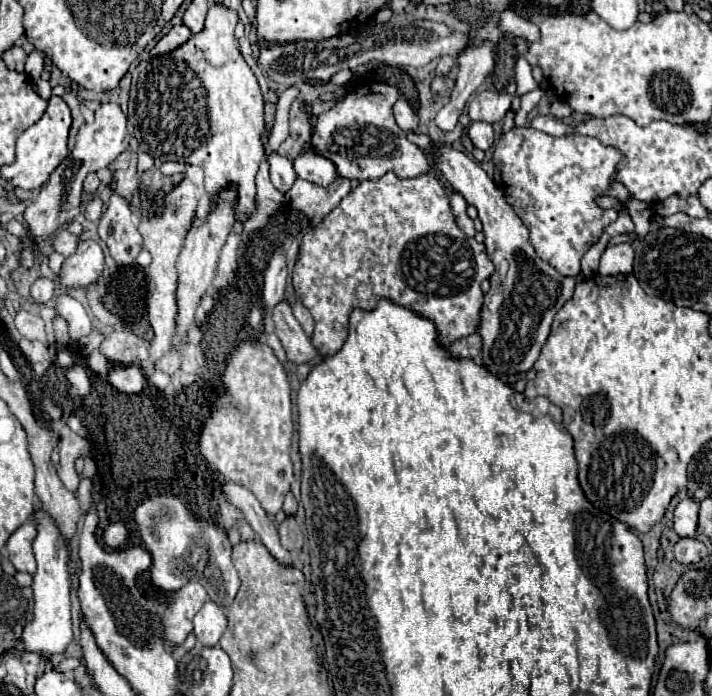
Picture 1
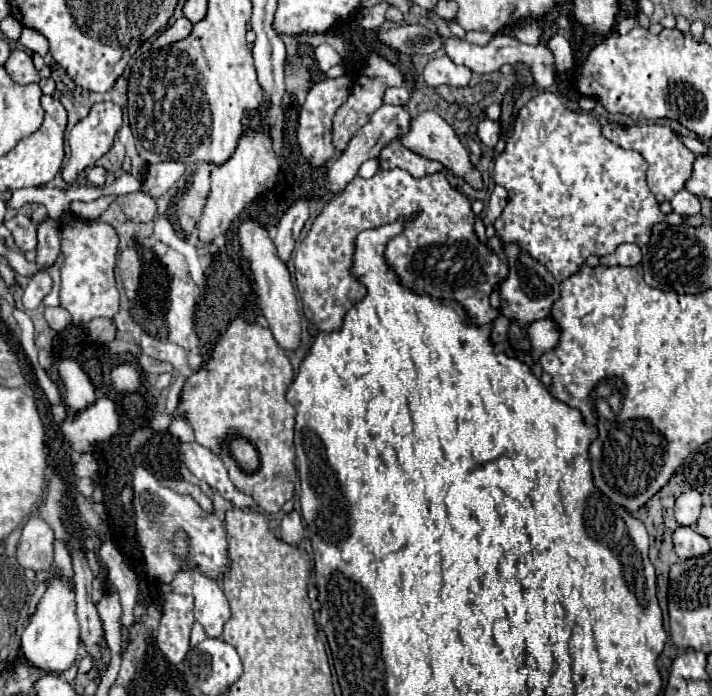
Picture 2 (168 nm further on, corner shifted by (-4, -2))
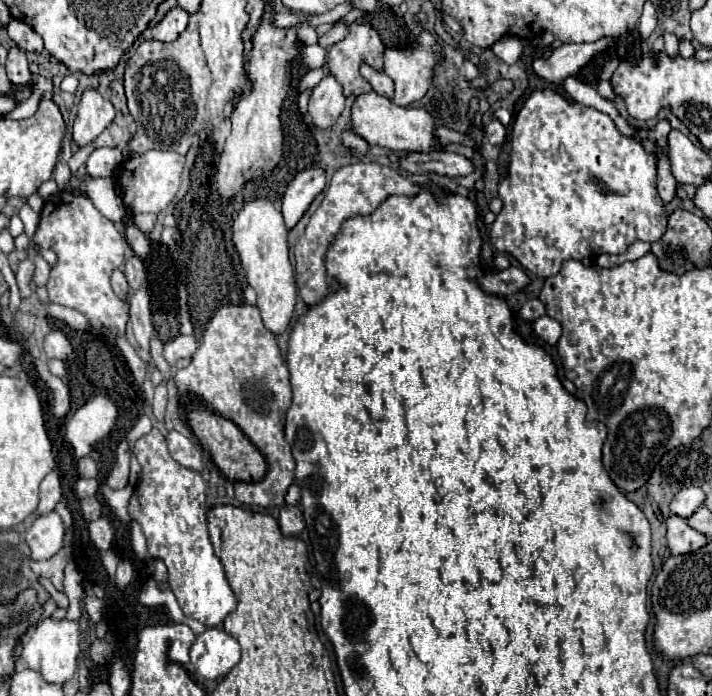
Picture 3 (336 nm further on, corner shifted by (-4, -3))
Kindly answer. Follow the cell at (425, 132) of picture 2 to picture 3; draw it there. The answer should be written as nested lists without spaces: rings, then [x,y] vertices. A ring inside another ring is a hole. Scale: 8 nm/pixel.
[[[364,92],[354,96],[352,104],[352,132],[368,140],[370,144],[388,148],[392,152],[430,152],[440,150],[432,130],[434,118],[422,108],[402,108],[396,106],[390,98],[380,96],[376,92]]]

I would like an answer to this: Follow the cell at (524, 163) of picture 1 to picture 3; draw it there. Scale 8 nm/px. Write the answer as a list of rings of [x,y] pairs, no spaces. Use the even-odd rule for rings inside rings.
[[[548,88],[538,90],[524,102],[524,106],[516,114],[516,120],[512,126],[512,152],[510,152],[510,164],[508,164],[508,178],[504,178],[498,186],[498,196],[502,198],[504,206],[502,206],[502,212],[496,216],[496,222],[490,226],[490,240],[502,254],[508,254],[508,256],[512,254],[528,272],[532,272],[540,278],[556,276],[560,272],[562,264],[568,260],[584,260],[588,256],[596,256],[602,252],[622,254],[622,252],[626,252],[626,248],[632,242],[638,242],[638,240],[656,242],[666,230],[664,204],[656,190],[656,160],[658,160],[656,154],[648,152],[640,140],[620,134],[608,114],[604,114],[596,108],[590,108],[590,106],[582,106],[578,102],[572,104],[554,90],[548,90]]]

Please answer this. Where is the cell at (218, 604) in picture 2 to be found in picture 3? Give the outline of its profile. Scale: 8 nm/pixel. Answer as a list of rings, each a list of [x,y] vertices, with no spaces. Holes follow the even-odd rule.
[[[152,428],[142,436],[134,454],[142,466],[142,478],[134,488],[128,504],[130,518],[142,526],[148,552],[152,558],[166,562],[170,588],[178,598],[180,608],[188,618],[202,622],[204,626],[220,626],[222,620],[234,612],[236,596],[226,580],[220,558],[214,554],[206,528],[206,484],[200,472],[182,468],[168,452],[166,440],[158,428]]]

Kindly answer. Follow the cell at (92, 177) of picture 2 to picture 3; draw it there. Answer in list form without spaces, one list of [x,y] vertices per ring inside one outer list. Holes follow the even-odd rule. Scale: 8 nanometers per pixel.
[[[104,146],[104,148],[96,148],[86,162],[86,170],[90,176],[102,176],[102,178],[110,178],[114,176],[114,172],[120,168],[124,156],[122,150]]]

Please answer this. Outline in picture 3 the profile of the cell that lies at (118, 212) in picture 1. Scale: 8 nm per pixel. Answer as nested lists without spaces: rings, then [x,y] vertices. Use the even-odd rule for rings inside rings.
[[[140,288],[130,298],[130,322],[140,348],[150,352],[150,340],[154,338],[154,324],[150,318],[150,296],[146,288]]]

